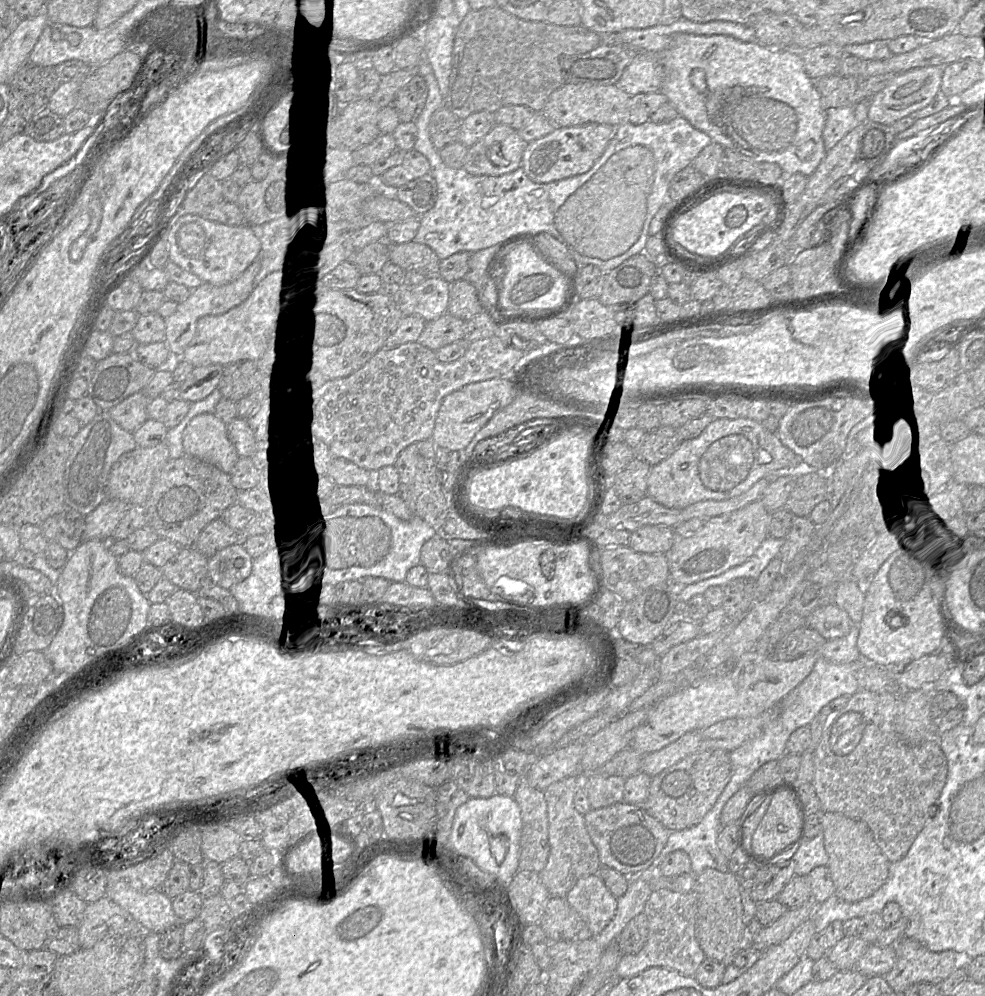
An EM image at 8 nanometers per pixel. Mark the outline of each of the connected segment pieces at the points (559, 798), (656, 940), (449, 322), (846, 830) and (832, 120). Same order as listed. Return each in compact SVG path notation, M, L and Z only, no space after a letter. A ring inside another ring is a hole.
M585 776L567 777L552 783L543 791L547 803L550 853L546 866L539 872L539 876L550 897L565 898L580 878L597 874L601 867L598 850L586 829L584 815L580 814L573 804L576 792L584 787Z
M653 891L643 910L649 923L648 940L638 953L622 955L616 967L616 977L632 978L651 967L664 967L684 976L694 976L706 958L695 934L697 909L698 901L693 892Z
M449 313L428 321L417 342L436 351L446 345L464 339L466 322Z
M836 812L822 816L824 847L828 855L828 870L835 886L834 895L847 902L857 902L871 896L887 880L891 862L875 842L866 824Z
M854 106L826 110L826 122L822 133L826 150L831 150L856 126Z

